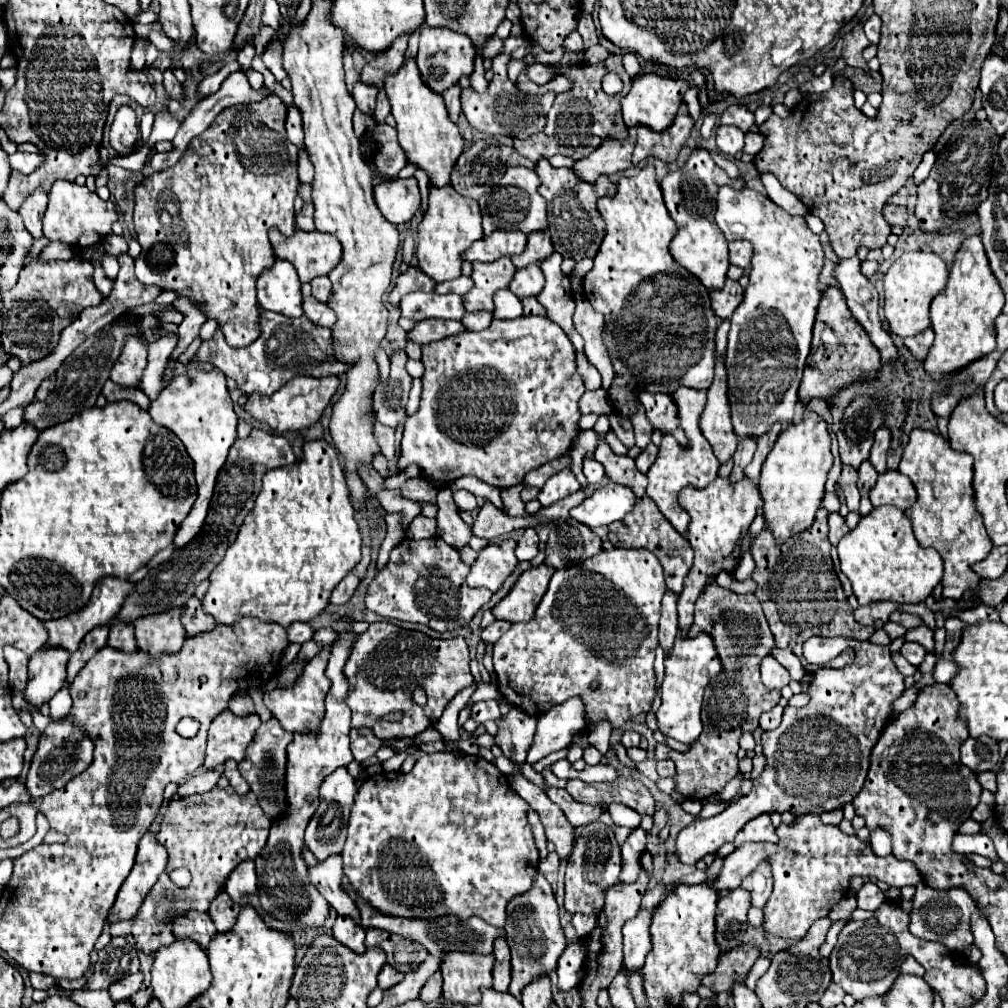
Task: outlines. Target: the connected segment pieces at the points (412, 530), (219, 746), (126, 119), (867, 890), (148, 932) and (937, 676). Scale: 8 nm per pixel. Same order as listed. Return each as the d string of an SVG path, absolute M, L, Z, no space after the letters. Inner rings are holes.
M417 515L413 517L413 521L409 523L407 535L413 539L425 539L425 537L435 537L437 533L437 521L429 519L425 515Z
M225 709L219 713L211 727L209 727L209 741L207 741L207 757L203 767L215 769L223 765L225 759L235 759L237 763L245 759L247 745L251 743L261 719L257 713L239 717Z
M121 105L115 113L115 121L109 131L111 147L123 155L127 155L133 145L139 141L139 125L137 125L137 113L129 105Z
M867 881L861 891L857 893L857 905L859 909L865 911L877 911L881 907L881 903L885 903L885 893L871 881Z
M231 787L227 789L211 789L203 795L189 795L177 801L171 801L159 831L159 841L167 847L169 863L165 873L157 879L149 895L145 897L133 925L133 939L135 945L143 953L155 953L157 947L169 945L175 937L167 925L171 911L207 911L213 897L223 889L223 883L233 867L237 867L245 859L255 859L267 843L271 821L265 817L263 809L255 793L247 793L245 797L237 795ZM215 797L217 797L217 811L215 811ZM187 867L193 875L189 887L179 889L169 879L169 871Z
M939 659L939 661L937 661L937 665L935 665L935 669L933 669L933 679L935 679L937 683L949 683L949 681L953 679L955 671L957 671L955 661Z

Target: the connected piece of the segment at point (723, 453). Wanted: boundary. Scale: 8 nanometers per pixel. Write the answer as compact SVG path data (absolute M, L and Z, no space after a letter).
M717 357L715 361L715 379L707 389L707 405L701 413L699 427L705 439L711 443L715 457L725 463L737 449L739 437L731 425L731 403L727 397L727 371L725 357Z

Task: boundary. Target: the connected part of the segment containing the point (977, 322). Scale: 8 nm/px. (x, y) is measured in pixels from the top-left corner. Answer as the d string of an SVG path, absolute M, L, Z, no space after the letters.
M981 235L965 237L955 253L947 287L931 301L931 327L935 331L935 341L923 361L925 371L933 379L939 379L945 373L965 367L969 361L991 353L995 349L995 319L1001 309L1003 291L989 267Z

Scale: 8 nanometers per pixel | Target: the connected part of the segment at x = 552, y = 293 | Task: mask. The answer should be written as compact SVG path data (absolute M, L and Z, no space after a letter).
M553 253L545 261L541 261L541 271L545 275L545 287L537 295L537 301L547 309L547 319L557 323L567 333L567 337L571 339L577 352L583 352L584 341L571 321L575 311L573 291L571 291L569 279L561 271L561 261L563 257L559 253Z

